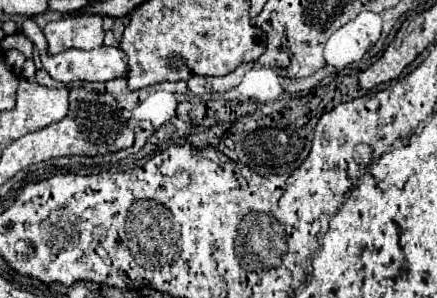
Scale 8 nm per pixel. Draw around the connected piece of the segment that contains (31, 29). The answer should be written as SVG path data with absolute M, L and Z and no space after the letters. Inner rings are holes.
M32 18L24 20L22 28L20 28L20 34L24 34L40 52L40 60L42 60L42 66L44 70L58 82L62 84L68 84L68 82L74 82L74 80L88 80L88 82L106 82L106 80L112 80L112 78L118 78L118 76L124 76L128 72L128 56L122 48L108 48L108 46L100 46L100 48L94 48L94 50L78 50L78 48L72 48L72 50L64 50L60 54L48 54L48 42L42 34L42 30L36 26L36 22Z

